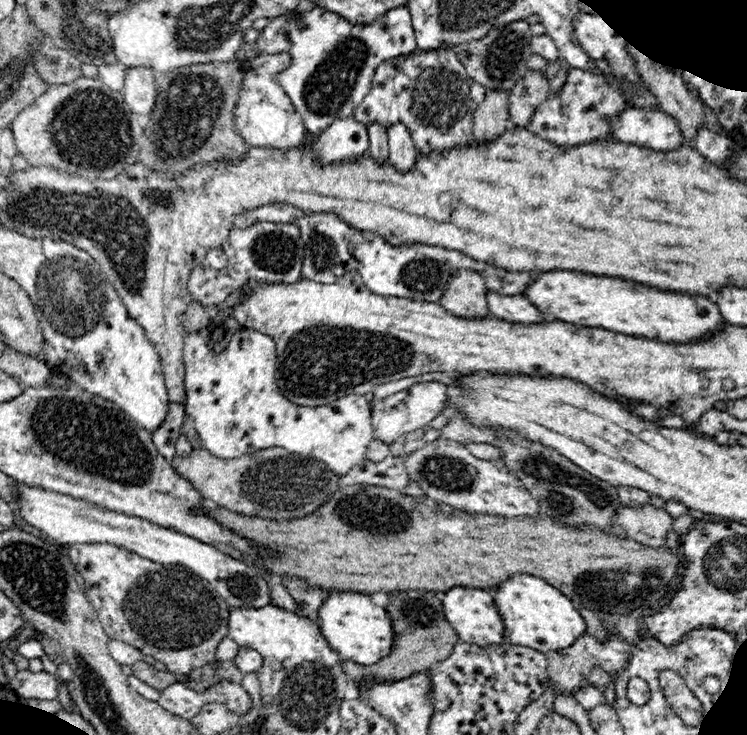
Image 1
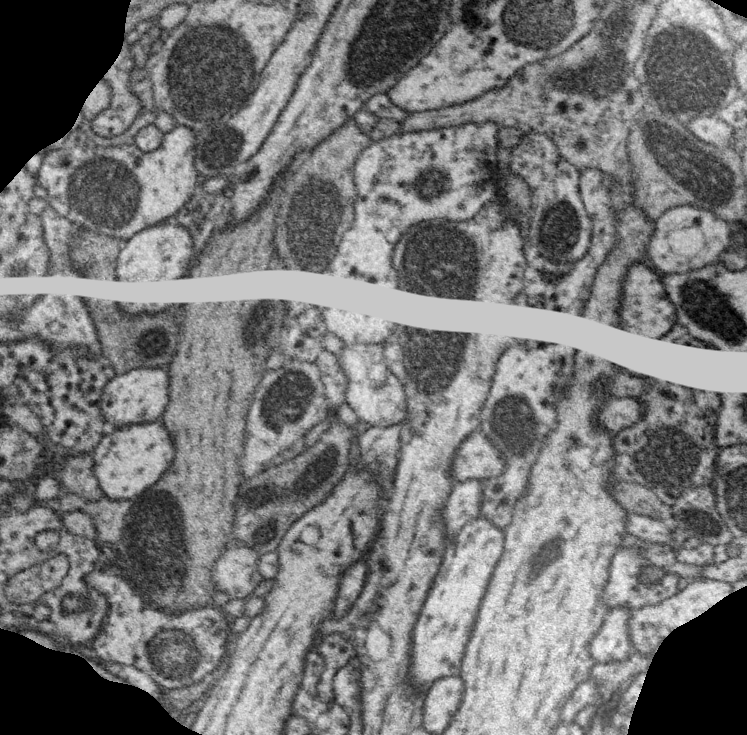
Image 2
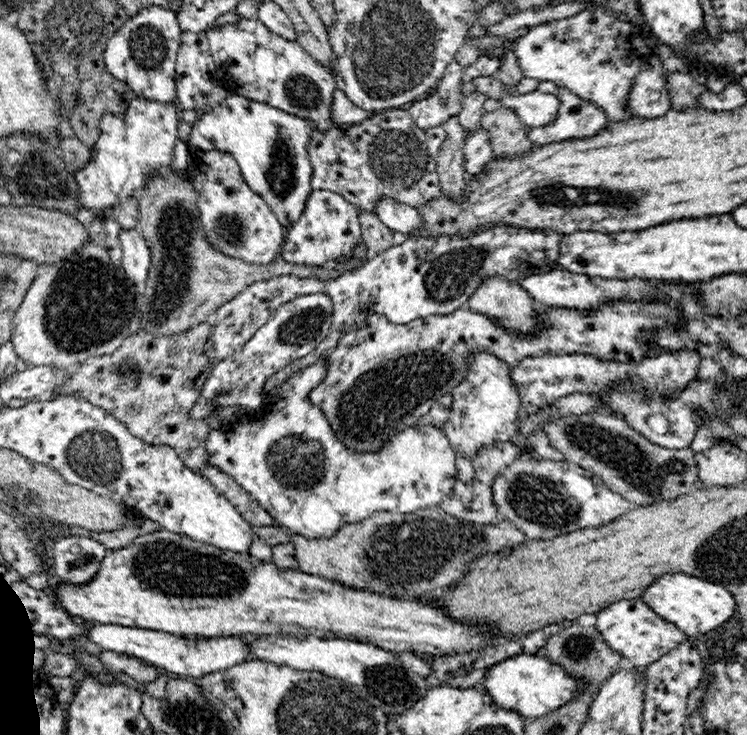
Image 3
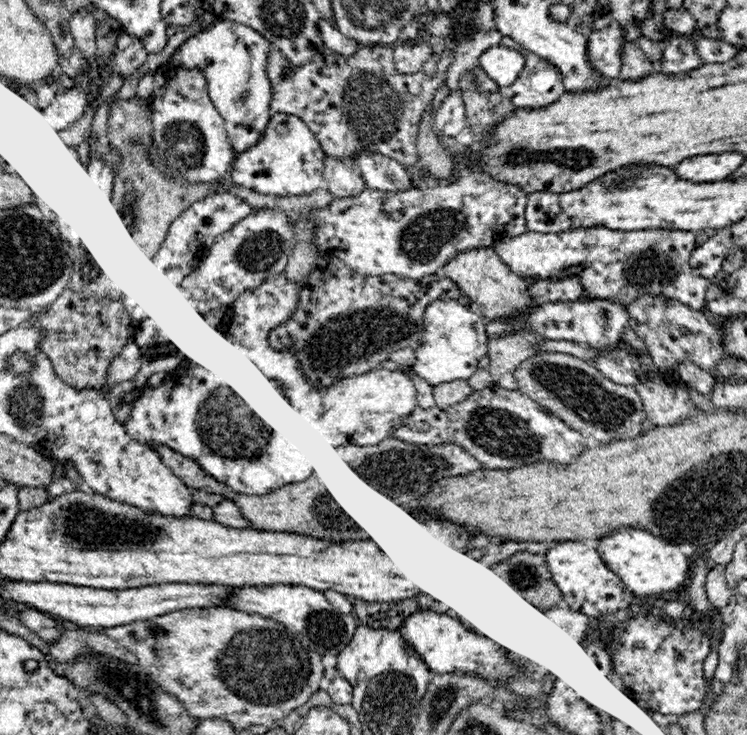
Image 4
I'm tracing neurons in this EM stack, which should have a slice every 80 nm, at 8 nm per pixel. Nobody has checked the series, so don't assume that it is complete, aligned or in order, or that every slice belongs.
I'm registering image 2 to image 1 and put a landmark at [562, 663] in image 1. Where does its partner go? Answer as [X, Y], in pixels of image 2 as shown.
[82, 466]

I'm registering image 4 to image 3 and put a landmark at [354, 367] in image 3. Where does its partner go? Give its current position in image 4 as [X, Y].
[311, 309]

